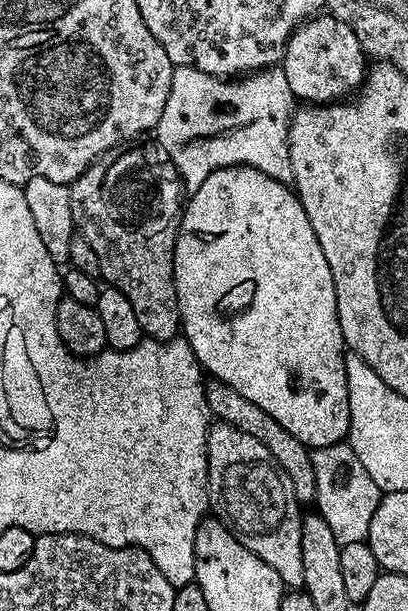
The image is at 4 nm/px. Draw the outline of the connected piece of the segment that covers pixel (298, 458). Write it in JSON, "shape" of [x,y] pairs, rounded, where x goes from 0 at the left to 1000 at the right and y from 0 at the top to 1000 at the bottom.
{"shape":[[[512,620],[505,627],[502,656],[510,658],[517,679],[547,694],[569,696],[574,702],[596,704],[615,710],[630,722],[645,723],[659,733],[659,740],[676,748],[684,763],[699,769],[716,787],[725,815],[735,825],[760,825],[772,812],[772,771],[765,768],[760,750],[762,738],[750,727],[686,697],[672,684],[637,671],[623,658],[598,651],[593,645],[578,645],[578,638],[559,632],[544,622]]]}

